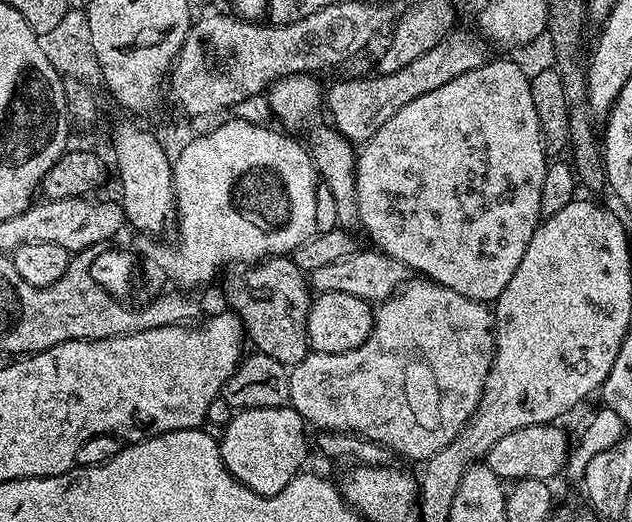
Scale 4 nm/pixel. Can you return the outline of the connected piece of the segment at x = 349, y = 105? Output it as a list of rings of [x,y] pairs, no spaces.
[[[460,30],[448,32],[442,40],[435,42],[435,46],[431,46],[431,50],[427,50],[427,54],[415,58],[415,62],[407,62],[407,66],[399,70],[372,74],[373,76],[367,77],[366,80],[341,80],[330,88],[328,85],[323,104],[327,112],[329,108],[328,119],[332,127],[342,132],[354,145],[364,144],[376,134],[379,126],[383,126],[383,122],[387,122],[387,118],[399,114],[399,110],[403,110],[407,102],[415,102],[419,94],[431,94],[431,90],[447,86],[451,78],[459,78],[459,74],[467,74],[467,70],[475,70],[486,64],[486,45],[474,36]]]

